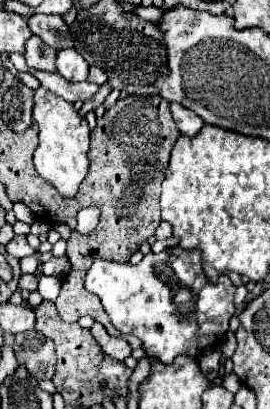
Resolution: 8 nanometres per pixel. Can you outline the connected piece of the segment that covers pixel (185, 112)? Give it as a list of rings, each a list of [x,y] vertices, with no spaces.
[[[177,103],[171,105],[171,113],[173,113],[173,121],[177,123],[177,127],[179,127],[179,131],[181,131],[183,135],[193,137],[193,135],[197,135],[199,129],[203,127],[201,117],[197,117],[193,111],[189,111],[189,109],[185,109],[185,107],[177,105]]]

